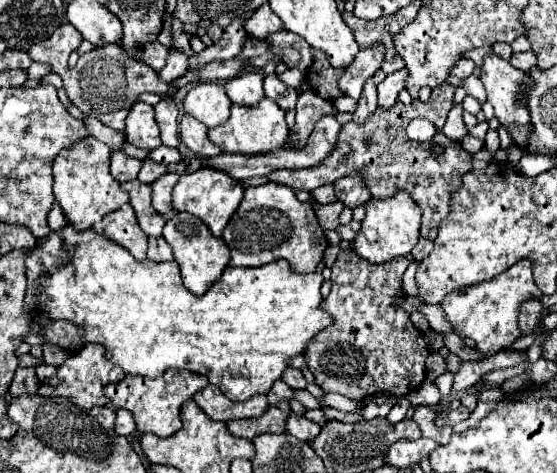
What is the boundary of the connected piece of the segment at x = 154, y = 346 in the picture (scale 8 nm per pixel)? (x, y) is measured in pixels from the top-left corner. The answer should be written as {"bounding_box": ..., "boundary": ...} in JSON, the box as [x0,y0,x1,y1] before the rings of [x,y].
{"bounding_box":[25,225,333,401],"boundary":[[[65,225],[59,231],[51,231],[47,237],[39,239],[33,251],[25,255],[25,311],[31,317],[27,343],[47,345],[51,343],[43,335],[41,321],[37,315],[45,311],[51,321],[65,319],[83,329],[81,345],[99,343],[105,347],[105,357],[119,365],[125,373],[159,377],[169,367],[187,369],[205,375],[209,383],[217,385],[225,397],[231,401],[245,401],[253,395],[267,393],[273,381],[281,379],[287,361],[301,355],[305,343],[319,333],[321,327],[333,323],[333,319],[319,307],[321,305],[321,273],[297,275],[289,269],[287,261],[271,261],[261,267],[225,267],[223,275],[213,283],[213,287],[197,297],[185,289],[179,277],[179,265],[175,261],[153,263],[149,259],[135,261],[129,251],[125,251],[115,241],[95,231],[75,231],[73,225]]]}

